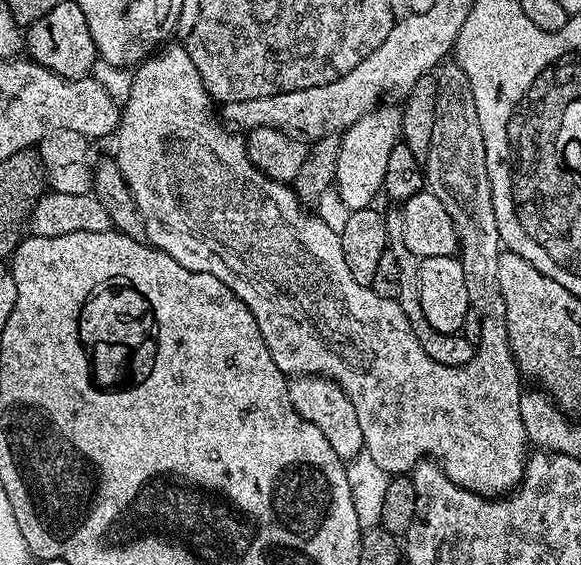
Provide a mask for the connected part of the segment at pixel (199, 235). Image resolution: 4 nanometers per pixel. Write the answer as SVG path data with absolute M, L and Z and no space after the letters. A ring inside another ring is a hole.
M164 45L159 48L155 53L148 56L143 63L135 68L132 76L132 88L130 89L130 97L122 105L120 113L120 126L114 132L114 140L116 139L116 152L114 158L118 169L122 173L122 177L126 181L126 185L130 189L130 193L134 197L134 201L138 205L138 213L142 213L142 221L146 225L146 233L148 234L147 242L151 243L153 247L157 247L159 251L164 251L170 257L174 257L174 261L178 261L178 265L186 265L186 269L191 271L205 271L214 277L218 277L218 281L222 281L230 288L236 296L238 296L245 305L250 309L250 313L254 313L254 317L258 321L258 329L262 333L262 337L266 341L266 349L270 349L270 357L274 357L274 365L278 365L278 369L284 372L285 376L295 377L298 375L322 375L325 379L332 379L336 384L343 389L346 397L350 397L350 405L354 405L354 413L358 413L358 425L362 425L362 437L364 438L364 451L370 457L374 457L374 462L377 465L382 465L382 469L388 472L389 476L402 475L411 472L412 468L417 463L421 462L422 457L431 457L435 462L440 464L442 470L446 473L446 477L450 477L450 481L454 481L458 487L464 487L468 491L473 491L476 495L487 495L489 497L503 497L510 491L515 491L520 486L520 481L524 477L524 460L530 454L530 444L528 441L528 434L526 433L526 425L522 425L522 413L520 412L520 396L522 394L522 376L520 368L517 367L512 350L510 349L510 341L506 333L506 301L502 301L502 289L498 289L498 257L502 250L500 242L500 234L498 233L498 221L494 217L494 201L490 193L490 177L486 173L486 145L482 141L482 125L478 125L478 109L474 109L474 89L470 89L470 77L466 77L466 73L455 63L455 61L445 61L440 64L438 70L435 72L436 76L436 108L434 109L434 137L430 137L430 153L422 161L424 169L424 178L426 180L427 190L434 193L434 197L438 197L438 201L442 201L442 205L446 205L446 213L450 213L450 221L454 225L454 229L460 238L460 249L458 258L462 266L464 266L464 276L466 277L466 293L469 300L478 301L480 308L480 320L482 321L482 341L476 344L476 355L466 365L461 367L451 367L450 365L438 365L438 361L434 361L434 357L426 357L426 349L422 349L422 345L418 345L418 337L414 337L414 333L410 329L410 325L406 321L406 313L402 313L399 302L395 299L387 299L386 297L378 297L378 293L374 293L371 287L366 285L358 285L358 281L354 281L353 275L350 273L350 268L346 266L346 257L342 257L342 241L340 240L340 233L330 229L330 225L326 225L326 221L322 221L319 214L313 213L312 215L307 206L300 202L295 190L289 184L280 183L276 179L270 178L264 174L263 171L258 170L253 165L252 160L248 158L248 145L245 136L240 133L233 133L223 122L214 120L208 116L208 110L214 107L214 100L208 94L208 90L204 87L202 77L198 73L198 69L194 69L194 61L190 61L190 53L187 46L180 45L180 47L168 47Z

